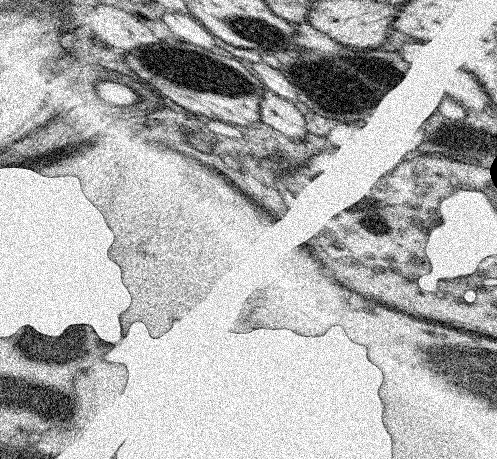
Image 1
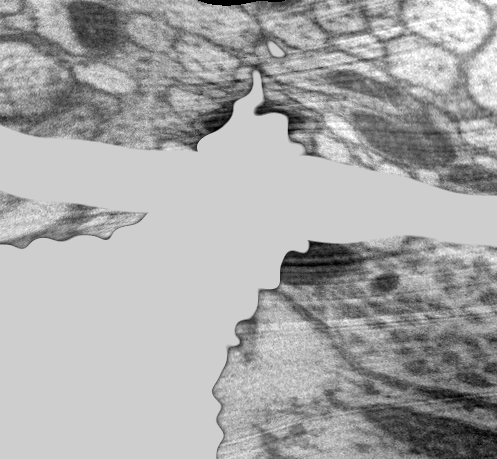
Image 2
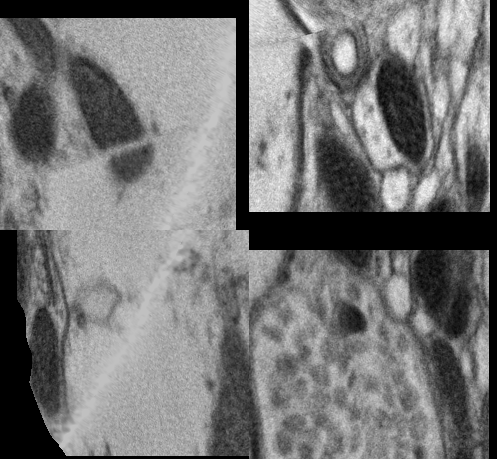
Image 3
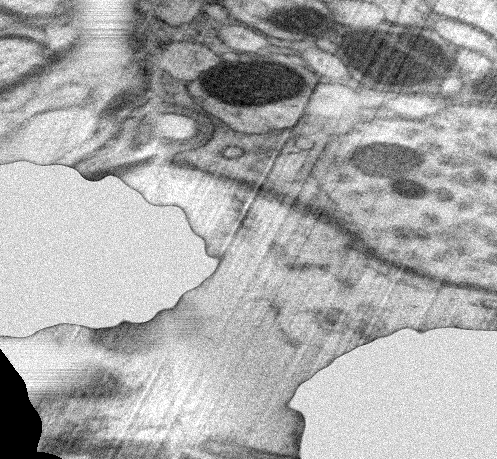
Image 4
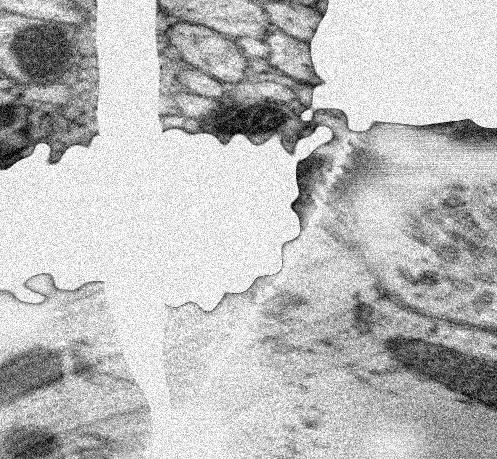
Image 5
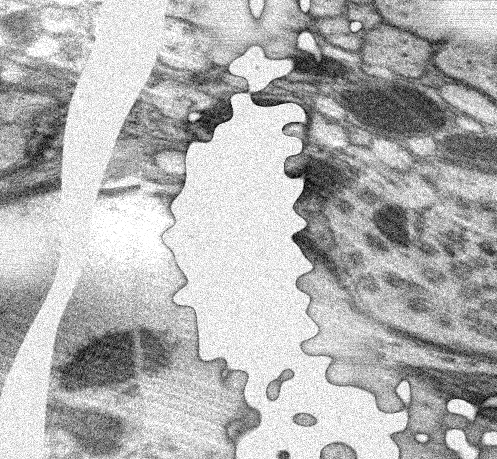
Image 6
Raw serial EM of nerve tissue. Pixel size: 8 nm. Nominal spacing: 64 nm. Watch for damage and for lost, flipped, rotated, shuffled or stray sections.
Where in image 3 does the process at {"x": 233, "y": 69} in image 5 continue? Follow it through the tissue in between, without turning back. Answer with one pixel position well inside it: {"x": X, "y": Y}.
{"x": 459, "y": 15}

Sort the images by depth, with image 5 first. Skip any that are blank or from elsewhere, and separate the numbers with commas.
5, 2, 3, 6, 1, 4

